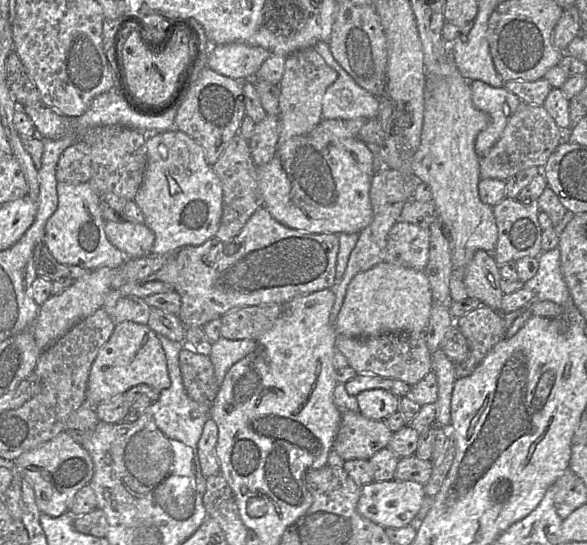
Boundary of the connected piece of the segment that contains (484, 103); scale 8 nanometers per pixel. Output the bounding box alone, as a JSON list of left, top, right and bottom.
[470,80,522,157]

